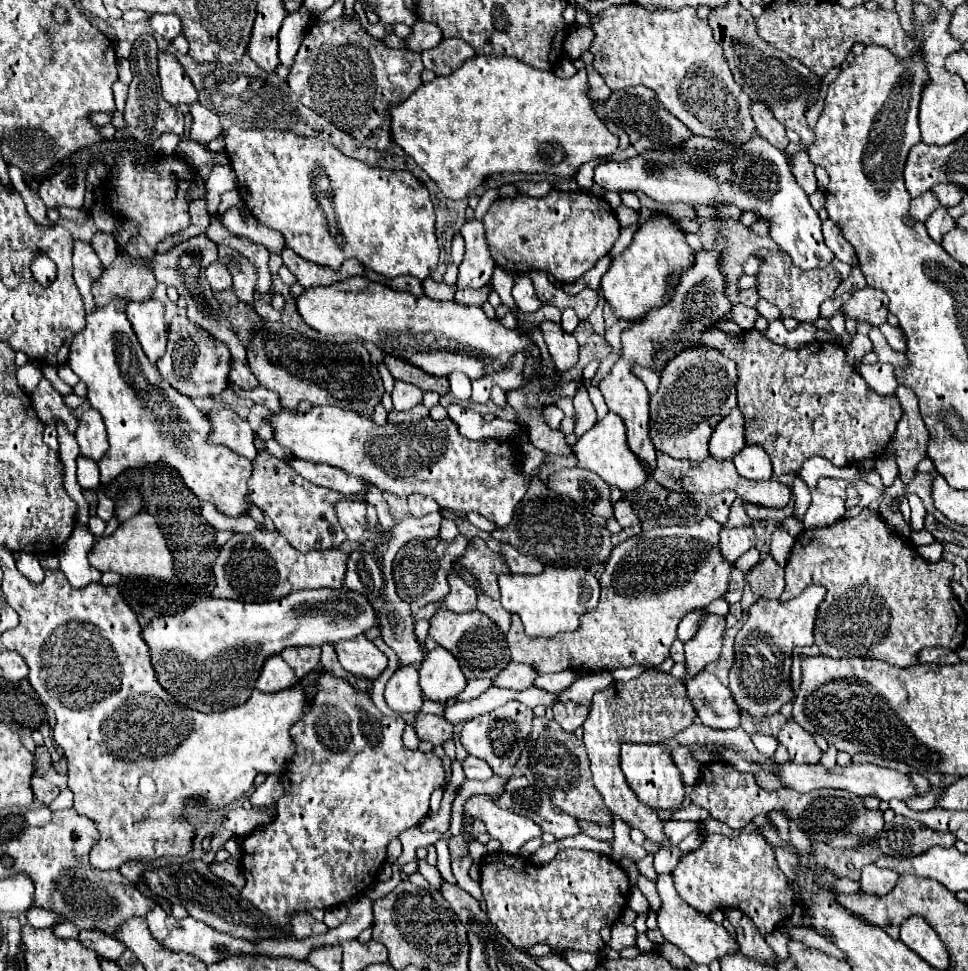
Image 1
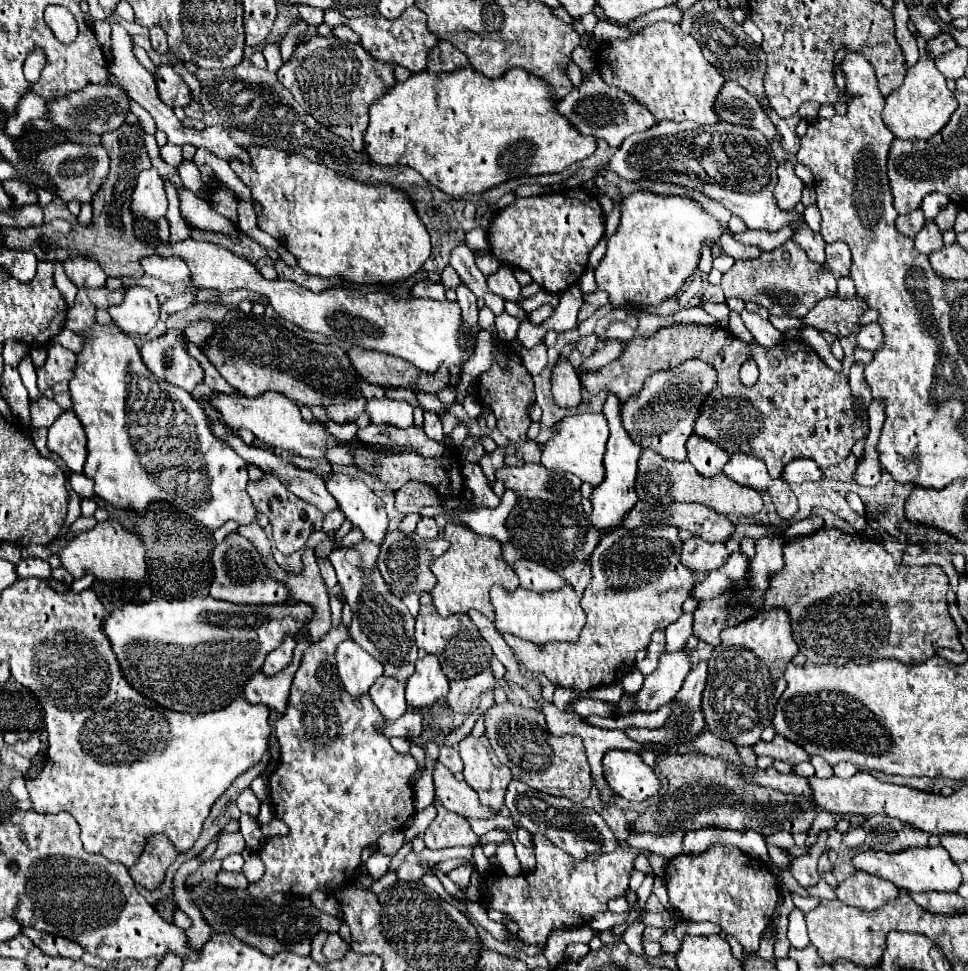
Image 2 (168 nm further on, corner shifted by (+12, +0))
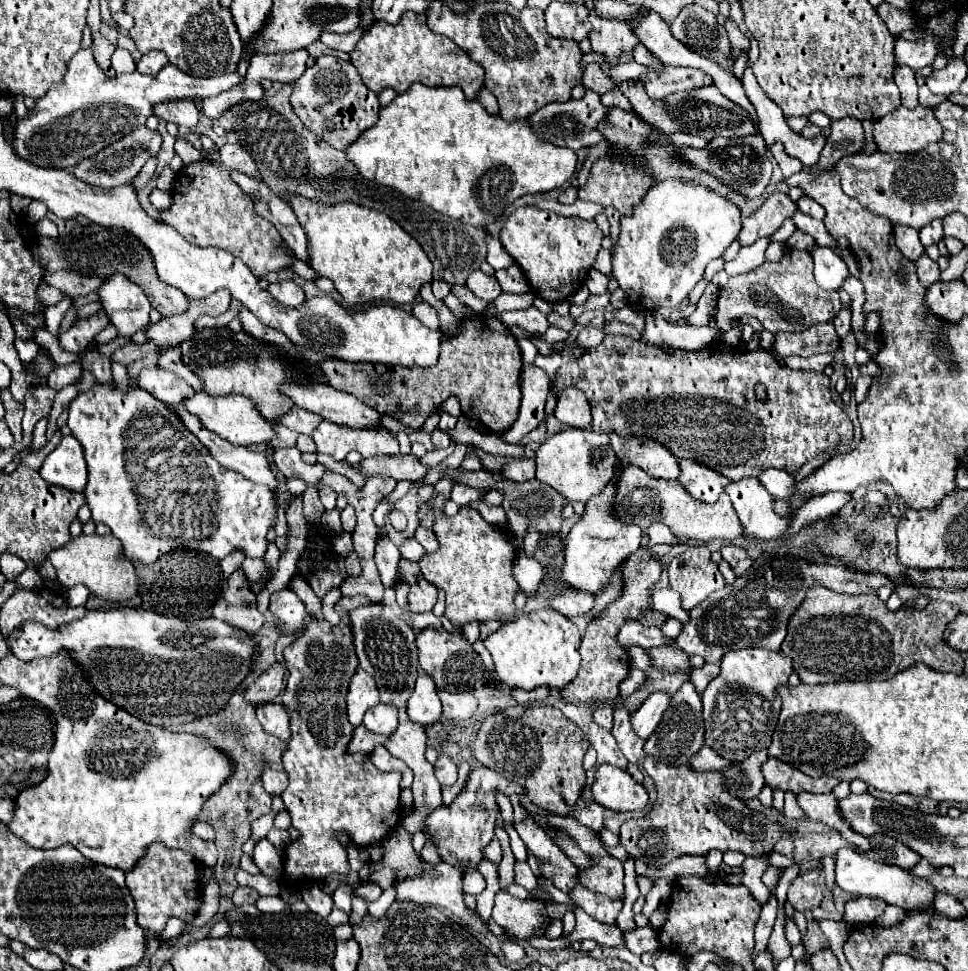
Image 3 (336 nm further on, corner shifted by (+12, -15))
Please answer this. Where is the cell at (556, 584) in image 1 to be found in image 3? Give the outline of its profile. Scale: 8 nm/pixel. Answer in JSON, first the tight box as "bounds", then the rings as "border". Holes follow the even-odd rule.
{"bounds":[484,609,580,695],"border":[[[554,609],[530,611],[514,621],[506,621],[484,645],[494,659],[496,681],[502,685],[500,691],[504,695],[508,695],[512,687],[536,689],[546,685],[560,689],[570,683],[580,669],[580,631],[568,617]]]}

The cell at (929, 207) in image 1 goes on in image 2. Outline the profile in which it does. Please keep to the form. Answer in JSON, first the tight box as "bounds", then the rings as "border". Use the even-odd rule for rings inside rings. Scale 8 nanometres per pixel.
{"bounds":[896,210,926,238],"border":[[[914,210],[914,212],[908,212],[908,214],[898,216],[898,220],[896,220],[896,228],[898,228],[904,236],[914,238],[914,236],[922,230],[924,222],[926,222],[926,220],[924,220],[922,210]]]}

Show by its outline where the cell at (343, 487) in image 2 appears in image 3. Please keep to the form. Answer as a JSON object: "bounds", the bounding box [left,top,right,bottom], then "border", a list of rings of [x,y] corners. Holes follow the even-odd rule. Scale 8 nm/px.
{"bounds":[374,531,400,587],"border":[[[382,531],[376,537],[376,555],[374,557],[376,557],[376,567],[380,571],[384,587],[392,587],[392,583],[396,581],[396,575],[398,575],[396,569],[398,569],[400,553],[398,553],[398,547]]]}

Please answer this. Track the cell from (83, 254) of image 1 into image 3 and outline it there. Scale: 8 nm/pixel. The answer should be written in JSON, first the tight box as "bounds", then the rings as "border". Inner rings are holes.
{"bounds":[44,271,104,301],"border":[[[74,271],[46,273],[44,279],[46,279],[46,283],[50,283],[50,285],[56,287],[56,289],[60,289],[60,291],[66,293],[68,297],[72,297],[74,301],[90,295],[92,291],[98,291],[100,285],[104,283],[102,279],[84,277],[84,275],[78,275],[78,273],[74,273]]]}

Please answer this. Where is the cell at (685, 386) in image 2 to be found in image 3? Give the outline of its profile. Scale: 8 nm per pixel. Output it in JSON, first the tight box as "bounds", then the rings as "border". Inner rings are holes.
{"bounds":[610,433,680,479],"border":[[[610,433],[610,443],[620,461],[638,465],[652,477],[678,479],[680,475],[680,459],[654,439],[624,439],[618,433]]]}

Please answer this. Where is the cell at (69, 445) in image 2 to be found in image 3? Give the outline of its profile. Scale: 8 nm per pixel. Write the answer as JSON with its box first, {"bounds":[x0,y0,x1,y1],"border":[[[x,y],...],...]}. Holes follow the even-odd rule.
{"bounds":[40,435,86,491],"border":[[[64,435],[60,445],[48,453],[40,467],[40,477],[60,487],[82,491],[86,485],[86,461],[80,443],[72,435]]]}

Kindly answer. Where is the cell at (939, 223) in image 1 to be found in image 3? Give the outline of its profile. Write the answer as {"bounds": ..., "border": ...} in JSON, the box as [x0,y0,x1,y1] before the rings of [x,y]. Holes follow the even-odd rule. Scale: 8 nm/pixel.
{"bounds":[916,253,940,287],"border":[[[926,253],[920,255],[920,259],[916,259],[916,267],[918,267],[918,277],[920,277],[920,283],[924,287],[930,287],[932,283],[936,283],[940,279],[940,269],[938,269],[938,263],[932,261]]]}

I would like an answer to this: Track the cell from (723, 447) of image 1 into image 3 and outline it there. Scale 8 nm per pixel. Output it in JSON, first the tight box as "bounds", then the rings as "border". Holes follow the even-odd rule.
{"bounds":[678,459,730,503],"border":[[[682,459],[680,469],[682,473],[678,481],[684,485],[684,489],[690,491],[690,495],[694,495],[694,499],[704,503],[714,503],[724,491],[724,487],[730,483],[730,479],[724,479],[724,475],[692,459]]]}

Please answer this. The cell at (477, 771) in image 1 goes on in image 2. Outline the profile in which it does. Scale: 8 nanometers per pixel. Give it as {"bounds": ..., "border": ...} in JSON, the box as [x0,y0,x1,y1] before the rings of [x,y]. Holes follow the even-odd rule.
{"bounds":[438,746,462,774],"border":[[[442,746],[440,748],[440,756],[438,756],[438,760],[452,772],[452,774],[456,774],[456,772],[462,772],[462,760],[460,760],[460,756],[458,756],[458,750],[456,748],[448,748],[448,746]]]}

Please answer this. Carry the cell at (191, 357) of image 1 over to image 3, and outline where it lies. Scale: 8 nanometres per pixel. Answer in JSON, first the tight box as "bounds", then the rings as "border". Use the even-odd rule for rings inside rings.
{"bounds":[138,367,194,407],"border":[[[160,367],[144,369],[138,375],[138,385],[142,389],[150,391],[156,399],[164,401],[170,407],[174,407],[174,405],[178,405],[178,403],[182,403],[194,395],[194,389],[188,383],[184,383],[172,371],[166,371]]]}

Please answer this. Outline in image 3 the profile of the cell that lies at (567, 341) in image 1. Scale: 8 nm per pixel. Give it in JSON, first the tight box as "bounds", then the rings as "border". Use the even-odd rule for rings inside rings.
{"bounds":[554,389,590,427],"border":[[[564,389],[558,397],[554,415],[560,423],[570,425],[570,427],[590,427],[590,407],[588,407],[588,399],[584,399],[584,393],[576,391],[576,389]]]}

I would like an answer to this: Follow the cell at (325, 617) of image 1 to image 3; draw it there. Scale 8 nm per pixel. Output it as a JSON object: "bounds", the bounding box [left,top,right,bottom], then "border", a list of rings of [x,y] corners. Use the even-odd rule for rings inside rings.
{"bounds":[6,607,260,727],"border":[[[128,607],[86,611],[84,619],[60,629],[22,623],[6,643],[22,661],[66,649],[74,659],[80,659],[100,695],[158,727],[174,727],[222,711],[260,653],[250,633],[214,617],[184,621]]]}

